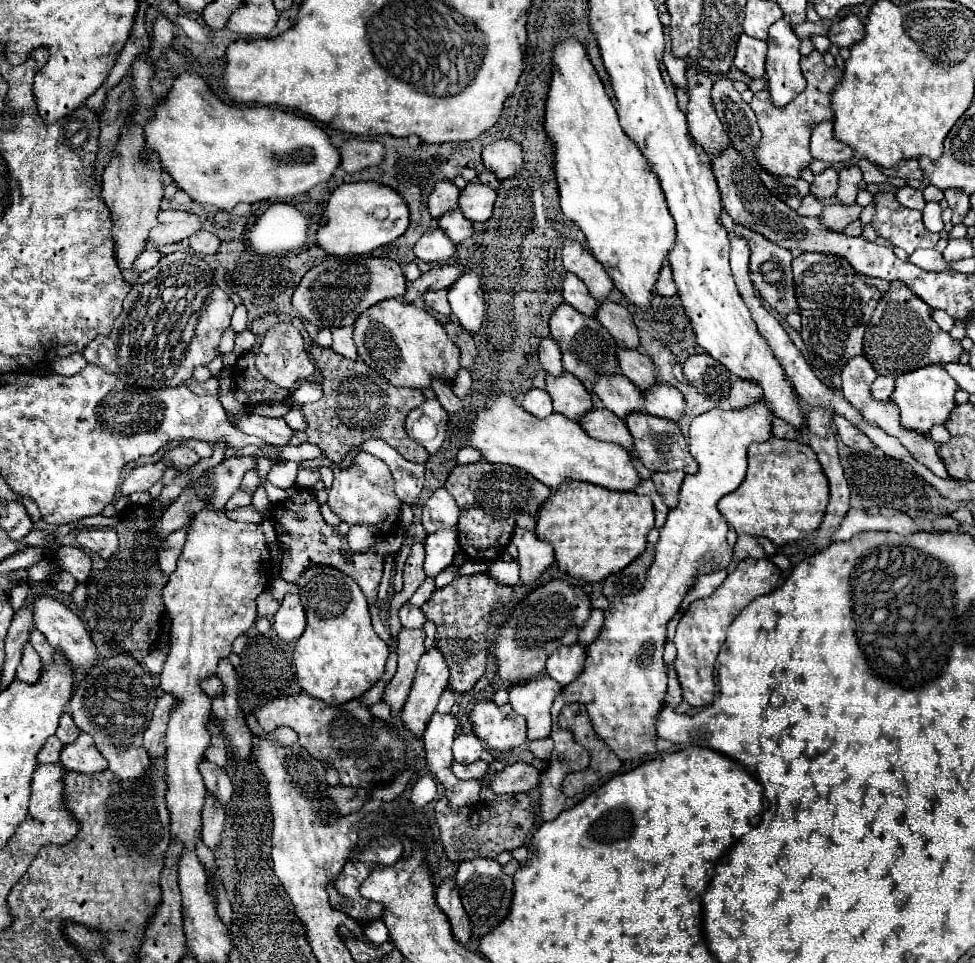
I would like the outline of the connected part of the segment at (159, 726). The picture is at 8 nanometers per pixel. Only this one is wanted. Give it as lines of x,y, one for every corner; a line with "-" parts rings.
166,694
160,696
154,708
154,716
144,734
144,748
152,756
166,754
166,728
168,728
170,708
174,708
174,696
166,696

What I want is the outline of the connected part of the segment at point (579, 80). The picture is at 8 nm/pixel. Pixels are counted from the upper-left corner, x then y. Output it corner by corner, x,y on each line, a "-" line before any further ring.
574,38
562,42
554,50
554,74
546,100
546,132
556,148
556,180
564,216
584,232
590,252
606,268
614,288
620,290
634,306
648,310
652,306
658,274
666,264
670,248
674,246
674,218
666,208
658,178
646,164
636,144
630,142
620,128
618,114
604,92
602,80
588,60
584,46

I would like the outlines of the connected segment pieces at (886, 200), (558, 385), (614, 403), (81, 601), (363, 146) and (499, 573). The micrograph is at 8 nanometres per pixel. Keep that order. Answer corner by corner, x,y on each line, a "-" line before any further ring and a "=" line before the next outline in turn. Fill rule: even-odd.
878,192
874,204
876,212
870,222
872,228
878,236
890,240
906,254
912,254
918,248
934,248
938,244
940,236
924,226
922,212
898,204
894,192
=
562,372
562,376
546,374
546,392
552,398
554,412
564,414
570,420
578,420
592,408
590,394
570,372
=
600,376
594,382
594,394
602,404
612,410
618,418
626,418
628,412
642,408
642,394
626,376
=
78,582
78,584
76,584
76,590
70,594
70,596
72,596
72,602
74,602
80,610
86,606
86,590
88,590
86,584
84,584
84,582
=
346,140
340,146
340,168
348,174
358,172
368,166
380,164
384,154
384,146
380,142
368,142
368,140
=
498,558
490,564
486,574
490,574
498,584
516,586
518,584
518,562
504,562

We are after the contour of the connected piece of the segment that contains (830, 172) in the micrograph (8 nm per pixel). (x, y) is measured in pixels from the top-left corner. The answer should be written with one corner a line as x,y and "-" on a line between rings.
826,168
822,174
816,174
814,182
810,184
810,192
818,200
826,200
834,196
836,190
838,190
838,172
834,168

